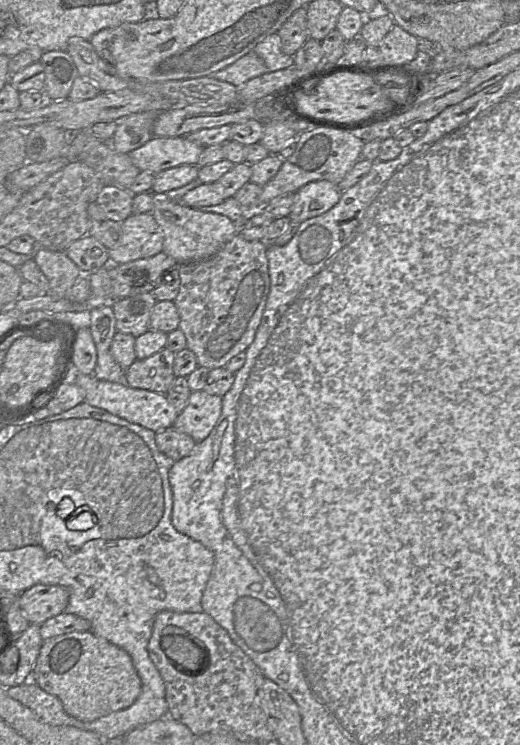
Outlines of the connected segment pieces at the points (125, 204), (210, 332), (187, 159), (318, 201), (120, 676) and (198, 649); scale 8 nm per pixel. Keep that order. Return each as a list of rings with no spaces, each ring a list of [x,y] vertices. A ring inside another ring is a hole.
[[[103,185],[96,203],[109,219],[121,223],[132,214],[133,196],[123,187]]]
[[[236,234],[211,257],[179,264],[180,287],[174,303],[179,313],[179,329],[184,333],[187,347],[197,358],[199,367],[210,370],[224,367],[235,355],[246,351],[255,338],[270,290],[267,247],[262,241],[249,241]]]
[[[185,136],[153,137],[128,155],[141,171],[157,174],[180,165],[197,165],[203,149]]]
[[[328,180],[310,182],[295,193],[289,218],[301,224],[333,208],[341,195],[338,186]]]
[[[74,631],[45,640],[34,666],[33,680],[59,698],[67,714],[86,722],[128,708],[142,691],[131,656],[91,631]]]
[[[178,634],[164,637],[162,649],[171,661],[189,670],[199,668],[208,653],[208,649],[199,639]]]

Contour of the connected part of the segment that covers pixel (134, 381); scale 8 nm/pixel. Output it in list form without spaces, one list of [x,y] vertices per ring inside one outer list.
[[[165,347],[145,359],[136,359],[125,371],[124,383],[132,388],[165,395],[176,376],[173,372],[175,353]]]

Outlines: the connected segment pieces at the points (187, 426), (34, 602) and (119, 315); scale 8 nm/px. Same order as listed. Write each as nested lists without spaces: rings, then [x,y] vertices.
[[[204,390],[192,391],[186,407],[172,427],[191,436],[196,443],[204,440],[216,425],[222,411],[222,397]]]
[[[36,584],[18,596],[25,617],[38,625],[65,612],[69,597],[66,588],[47,584]]]
[[[152,292],[136,294],[111,303],[116,331],[138,337],[150,329],[152,308],[157,302]]]

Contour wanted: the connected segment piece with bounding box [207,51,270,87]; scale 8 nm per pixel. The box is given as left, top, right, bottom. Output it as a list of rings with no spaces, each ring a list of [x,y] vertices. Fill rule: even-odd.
[[[250,51],[233,64],[207,77],[213,77],[239,87],[248,80],[267,72],[270,71],[263,60],[254,51]]]

